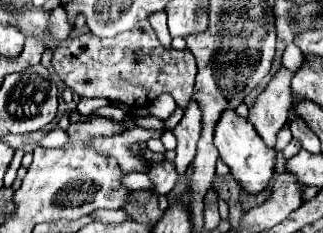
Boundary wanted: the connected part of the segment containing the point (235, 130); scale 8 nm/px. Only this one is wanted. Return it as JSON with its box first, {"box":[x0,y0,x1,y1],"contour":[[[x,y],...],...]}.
{"box":[215,110,275,194],"contour":[[[225,110],[215,126],[215,146],[221,154],[221,160],[231,168],[231,176],[243,190],[257,194],[267,188],[267,182],[275,168],[275,150],[263,146],[263,140],[247,118],[237,116],[235,110]]]}

